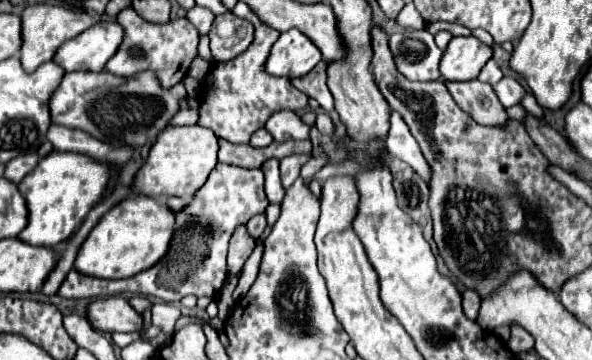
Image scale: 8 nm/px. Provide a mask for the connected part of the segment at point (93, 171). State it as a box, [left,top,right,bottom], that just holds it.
[18,150,108,248]

